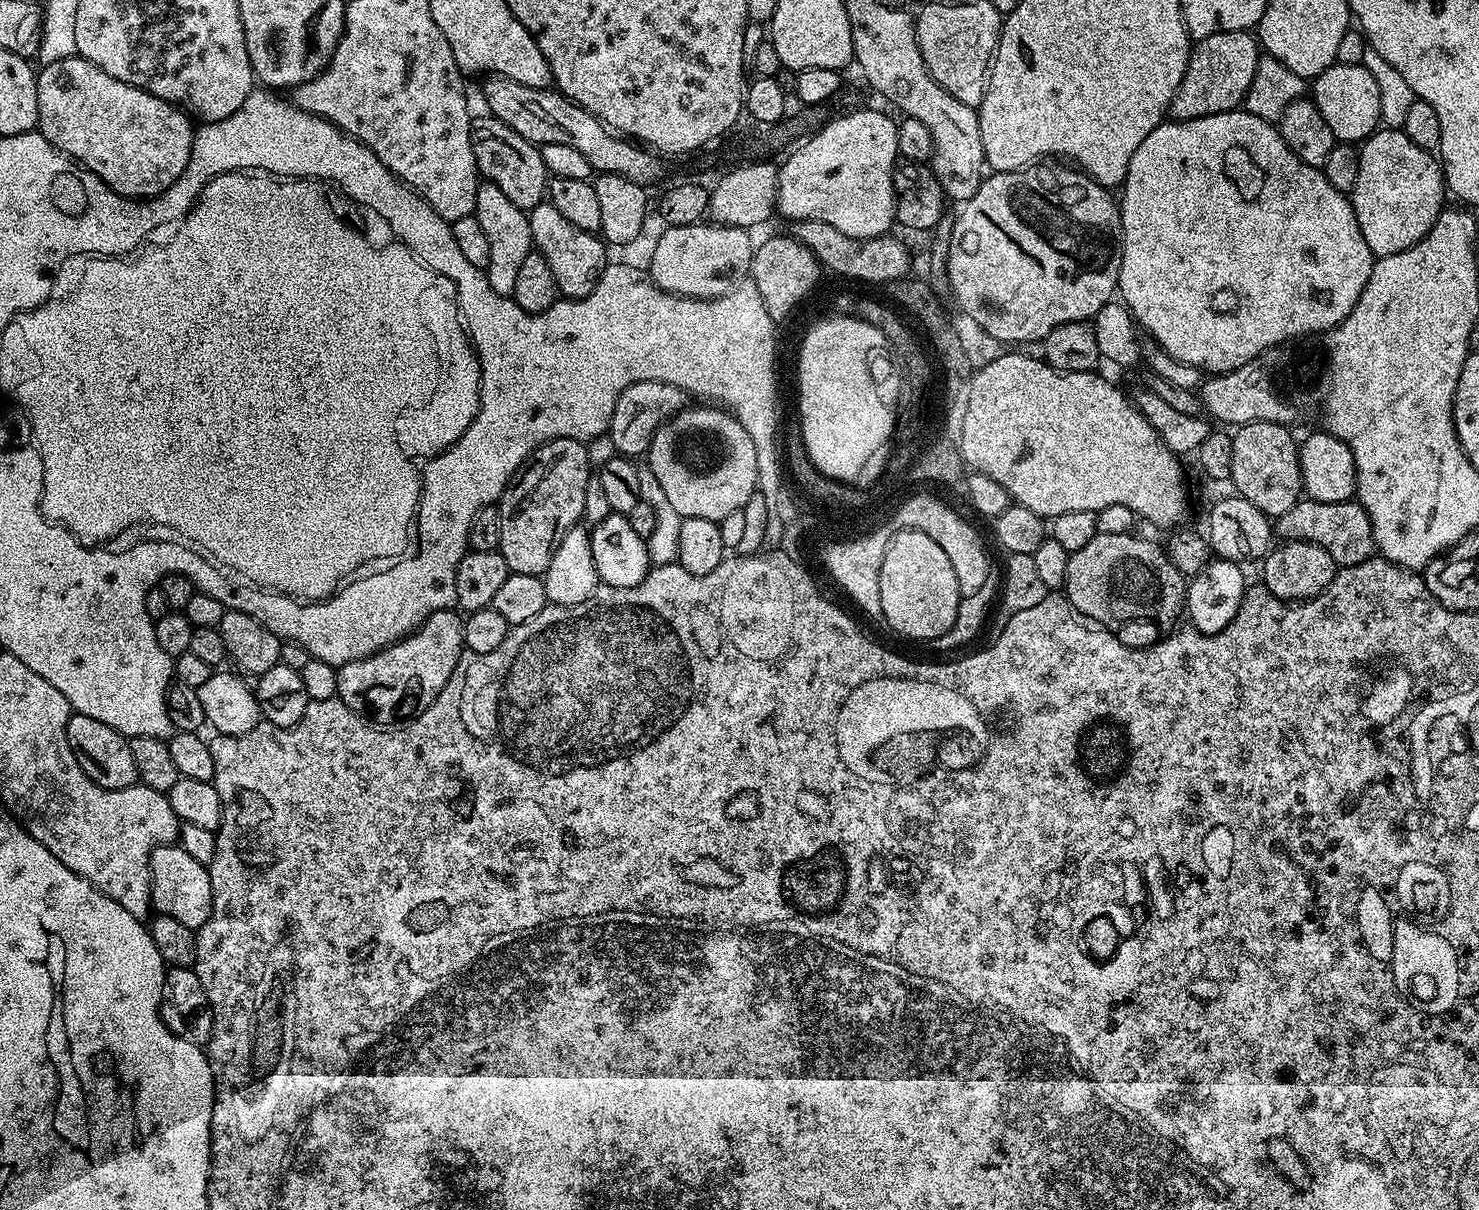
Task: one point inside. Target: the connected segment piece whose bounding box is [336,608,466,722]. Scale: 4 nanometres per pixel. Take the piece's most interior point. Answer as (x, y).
(400, 680)

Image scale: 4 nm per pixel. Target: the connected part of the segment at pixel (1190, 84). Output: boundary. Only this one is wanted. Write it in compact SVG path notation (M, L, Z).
M1251 31L1219 32L1195 41L1188 55L1186 74L1172 99L1171 119L1193 120L1239 109L1243 105L1244 95L1254 82L1254 70L1261 55L1257 37Z

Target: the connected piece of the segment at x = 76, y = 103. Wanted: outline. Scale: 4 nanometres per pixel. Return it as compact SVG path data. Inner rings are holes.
M78 54L45 64L36 77L38 131L66 156L84 165L120 196L160 196L186 170L192 153L194 124L187 112L141 88L130 86L83 60Z

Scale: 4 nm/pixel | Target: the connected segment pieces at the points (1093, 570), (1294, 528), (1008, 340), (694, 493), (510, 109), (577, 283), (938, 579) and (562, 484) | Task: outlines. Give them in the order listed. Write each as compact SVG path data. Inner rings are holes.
M1097 532L1082 550L1069 555L1063 591L1068 603L1081 617L1100 626L1112 626L1115 620L1153 620L1156 624L1172 624L1185 615L1185 576L1161 545L1159 548L1154 541L1136 535Z
M1300 498L1296 504L1274 520L1274 532L1281 541L1301 540L1322 546L1340 568L1349 568L1377 555L1370 518L1359 502L1318 502Z
M1033 162L1026 168L1013 172L992 172L980 181L978 190L969 200L959 205L960 213L952 224L952 237L946 240L948 246L948 287L951 295L956 295L956 304L961 313L974 318L983 330L992 334L1005 346L1023 346L1033 342L1042 342L1058 326L1066 322L1079 320L1091 321L1101 310L1114 300L1120 283L1120 267L1122 266L1122 218L1117 197L1109 189L1103 188L1097 180L1092 179L1084 171L1072 168L1059 168L1056 162Z
M706 406L710 408L685 408L681 412L677 412L675 416L671 416L667 422L652 435L652 441L646 453L646 466L650 470L654 470L654 478L658 478L659 484L662 485L662 491L666 494L666 499L670 501L670 508L677 517L683 518L706 518L707 520L720 521L726 518L726 514L734 514L743 510L750 502L750 498L756 493L756 483L758 482L758 461L754 454L754 441L750 439L750 434L746 434L746 430L742 426L742 422L738 422L731 412L720 406Z
M489 75L485 80L488 80L484 84L487 111L510 126L510 130L522 134L522 138L526 138L531 144L569 144L586 157L593 173L618 174L643 186L650 186L663 174L661 157L655 151L646 150L645 145L631 138L613 134L597 116L590 114L582 106L573 104L570 98L566 98L558 90L551 87L522 86L505 76Z
M542 202L534 206L528 212L528 221L535 251L541 252L546 258L546 266L550 266L550 274L554 274L557 293L569 300L581 300L583 296L590 294L590 290L594 290L594 286L600 281L600 275L610 263L609 249L604 240L597 233L578 230L578 226L573 226L563 214L558 214L558 210L554 210L551 202Z
M900 530L889 539L882 558L878 590L882 598L883 623L888 623L900 636L931 642L946 634L946 630L954 626L954 618L958 618L962 597L950 558L946 558L934 538L926 538L921 532Z
M551 440L541 448L533 450L528 461L512 475L512 481L508 483L498 501L502 518L502 538L498 550L502 558L506 558L509 572L543 577L550 566L550 558L554 558L554 550L558 550L558 542L562 542L565 534L581 523L586 502L586 482L590 475L588 448L589 445L582 440Z

